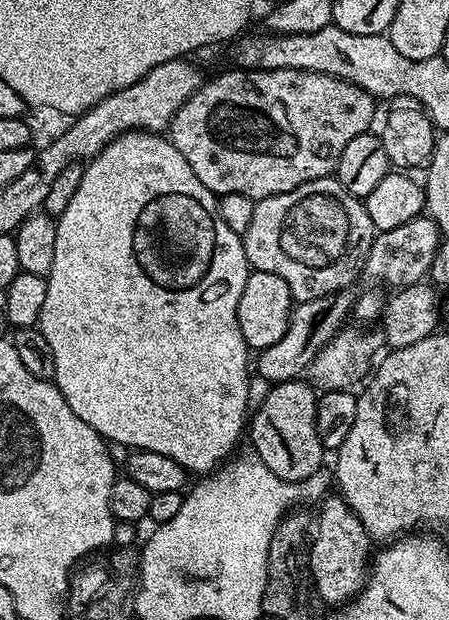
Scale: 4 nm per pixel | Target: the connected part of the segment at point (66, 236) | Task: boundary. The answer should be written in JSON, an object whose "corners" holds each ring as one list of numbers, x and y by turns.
{"corners":[[126,131,115,137,99,154,84,164,83,181,75,189,67,209,56,216,55,262,51,264,48,276,47,297,43,300,43,313,39,328,43,337,51,345,54,358,52,382,57,384,67,405,75,409,75,417,87,421,101,438,110,444,122,443,125,449,163,453,183,465,186,472,209,473,224,464,234,454,236,445,243,439,247,427,247,412,250,410,249,376,251,374,251,349,243,341,243,333,237,320,239,297,243,297,243,285,251,270,245,256,242,236,228,227,219,217,218,196,195,177,191,165,175,145,164,134,151,131]]}

